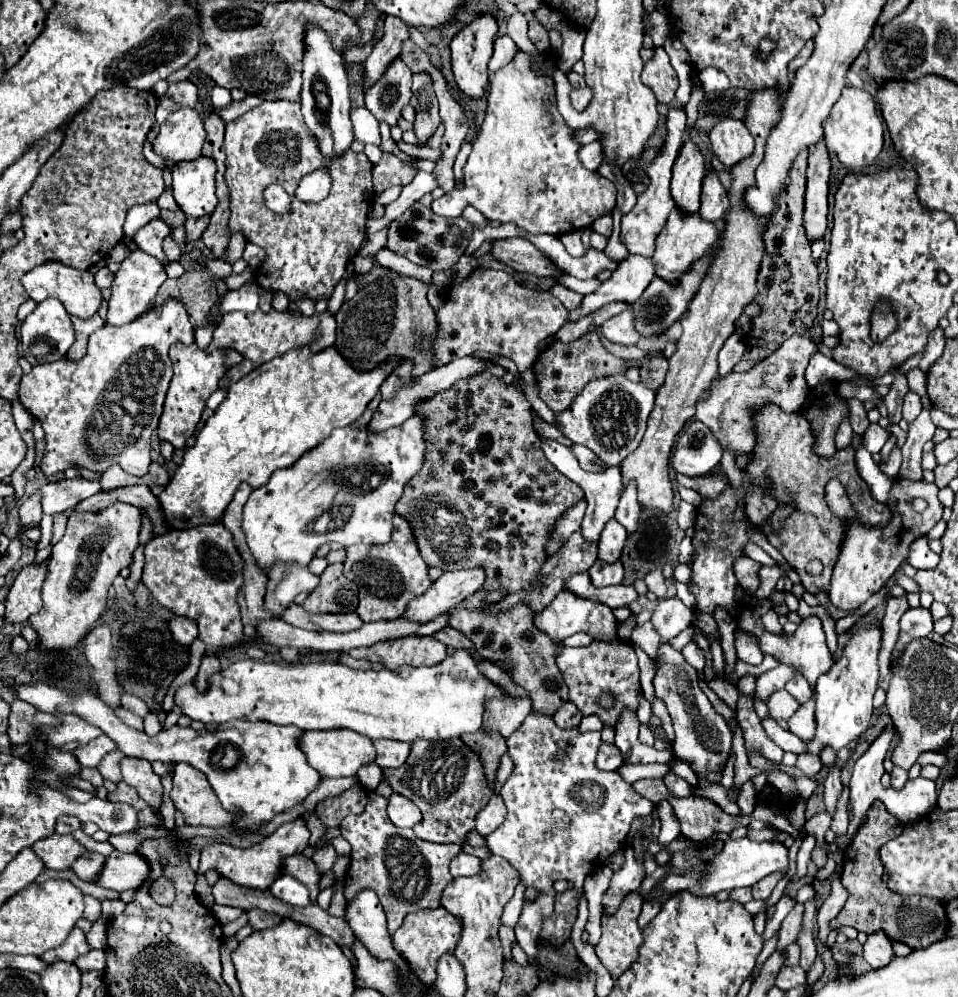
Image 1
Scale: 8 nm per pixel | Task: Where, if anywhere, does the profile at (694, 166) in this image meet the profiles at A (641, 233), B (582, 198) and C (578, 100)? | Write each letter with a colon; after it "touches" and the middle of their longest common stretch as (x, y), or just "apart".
A: touches (671, 174)
B: apart
C: apart

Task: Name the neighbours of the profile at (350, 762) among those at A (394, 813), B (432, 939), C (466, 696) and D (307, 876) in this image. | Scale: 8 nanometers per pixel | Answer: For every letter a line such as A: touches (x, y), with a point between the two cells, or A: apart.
A: apart
B: apart
C: touches (339, 728)
D: apart

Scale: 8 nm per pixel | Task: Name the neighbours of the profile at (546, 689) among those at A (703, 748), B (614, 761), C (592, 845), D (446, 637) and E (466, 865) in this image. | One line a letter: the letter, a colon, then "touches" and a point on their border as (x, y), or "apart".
A: apart
B: apart
C: touches (541, 714)
D: touches (469, 639)
E: apart

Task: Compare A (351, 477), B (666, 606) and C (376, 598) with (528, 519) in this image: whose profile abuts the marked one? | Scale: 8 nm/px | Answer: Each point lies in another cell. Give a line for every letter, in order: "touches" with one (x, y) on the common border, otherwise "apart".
A: touches (422, 463)
B: apart
C: touches (415, 537)

